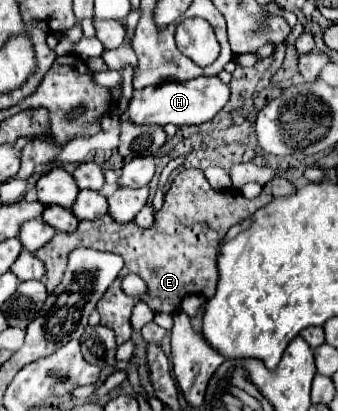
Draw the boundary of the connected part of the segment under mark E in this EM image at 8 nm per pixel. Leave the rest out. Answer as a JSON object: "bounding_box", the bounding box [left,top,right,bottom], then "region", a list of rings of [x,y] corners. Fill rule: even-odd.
{"bounding_box":[34,168,296,344],"region":[[[190,168],[190,170],[182,170],[170,184],[164,196],[164,206],[156,214],[152,228],[144,230],[134,222],[120,226],[106,214],[92,222],[82,220],[78,224],[78,230],[72,234],[56,234],[52,242],[36,250],[34,256],[44,262],[46,266],[44,284],[48,292],[52,292],[62,280],[68,254],[74,248],[84,246],[84,248],[120,254],[124,258],[124,268],[120,276],[114,280],[114,284],[106,290],[104,298],[98,302],[98,314],[100,314],[100,324],[112,328],[116,334],[116,342],[124,344],[130,338],[130,312],[134,304],[138,304],[140,300],[144,300],[150,308],[158,312],[174,314],[180,308],[180,302],[190,294],[202,294],[206,300],[212,298],[216,290],[216,282],[218,282],[218,266],[216,266],[218,246],[224,240],[226,232],[234,224],[250,218],[256,210],[260,210],[274,198],[292,196],[294,192],[296,188],[288,180],[272,178],[268,184],[264,184],[260,196],[256,196],[254,200],[248,200],[236,190],[230,190],[230,192],[212,190],[202,170]],[[128,274],[140,276],[146,282],[150,296],[148,294],[128,296],[122,290],[122,278]]]}

